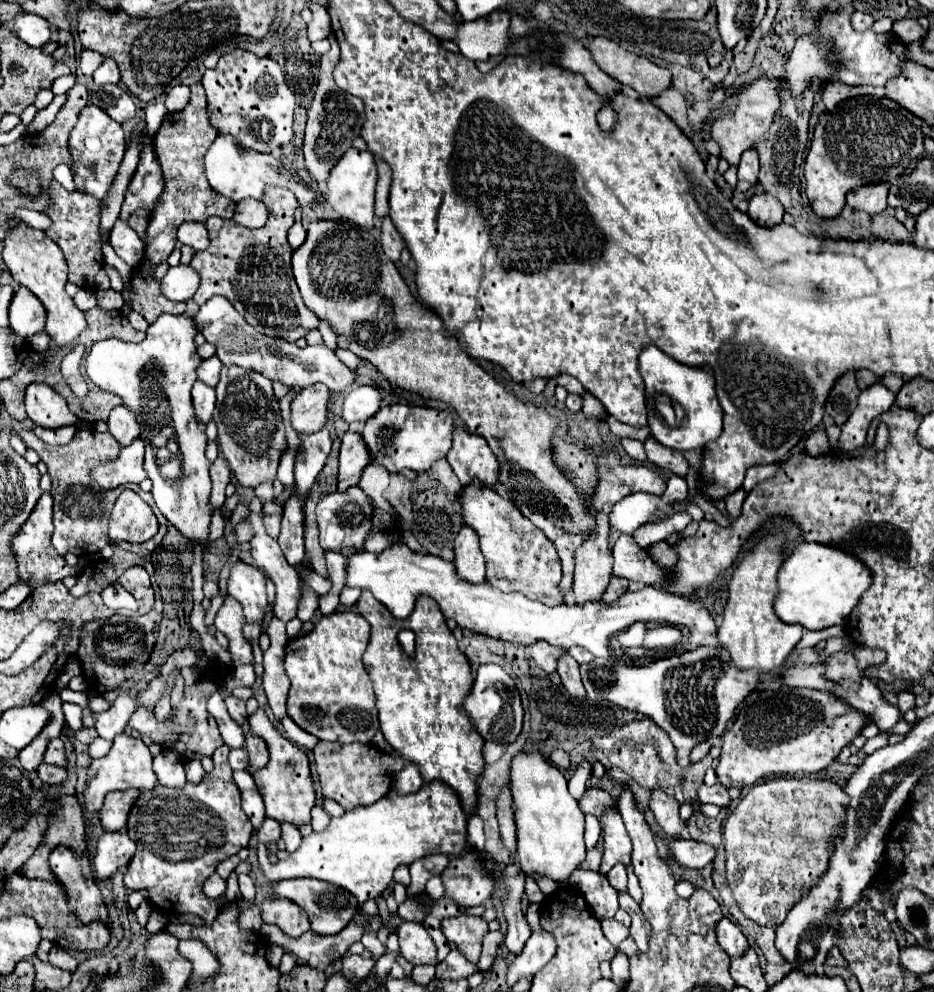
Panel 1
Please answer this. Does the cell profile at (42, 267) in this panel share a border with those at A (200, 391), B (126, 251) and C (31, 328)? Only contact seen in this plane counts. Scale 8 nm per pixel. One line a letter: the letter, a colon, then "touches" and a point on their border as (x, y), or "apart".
A: apart
B: apart
C: touches (39, 301)

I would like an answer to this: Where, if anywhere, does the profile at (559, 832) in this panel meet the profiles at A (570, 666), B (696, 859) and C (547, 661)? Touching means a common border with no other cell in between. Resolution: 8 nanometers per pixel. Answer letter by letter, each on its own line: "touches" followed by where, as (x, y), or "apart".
A: apart
B: apart
C: apart

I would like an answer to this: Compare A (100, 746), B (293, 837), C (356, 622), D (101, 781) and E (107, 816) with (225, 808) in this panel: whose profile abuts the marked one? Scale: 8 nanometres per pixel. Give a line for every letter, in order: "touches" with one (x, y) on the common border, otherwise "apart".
A: apart
B: apart
C: apart
D: touches (150, 789)
E: touches (131, 808)

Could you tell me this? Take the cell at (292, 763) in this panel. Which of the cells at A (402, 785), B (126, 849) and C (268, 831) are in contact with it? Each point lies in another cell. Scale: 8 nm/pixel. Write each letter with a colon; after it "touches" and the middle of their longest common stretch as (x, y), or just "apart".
A: apart
B: apart
C: touches (274, 819)

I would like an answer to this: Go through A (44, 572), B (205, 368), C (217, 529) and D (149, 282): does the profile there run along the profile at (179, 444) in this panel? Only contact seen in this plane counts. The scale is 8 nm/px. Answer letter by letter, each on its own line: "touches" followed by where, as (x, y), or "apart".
A: apart
B: touches (197, 368)
C: touches (209, 527)
D: touches (167, 312)

